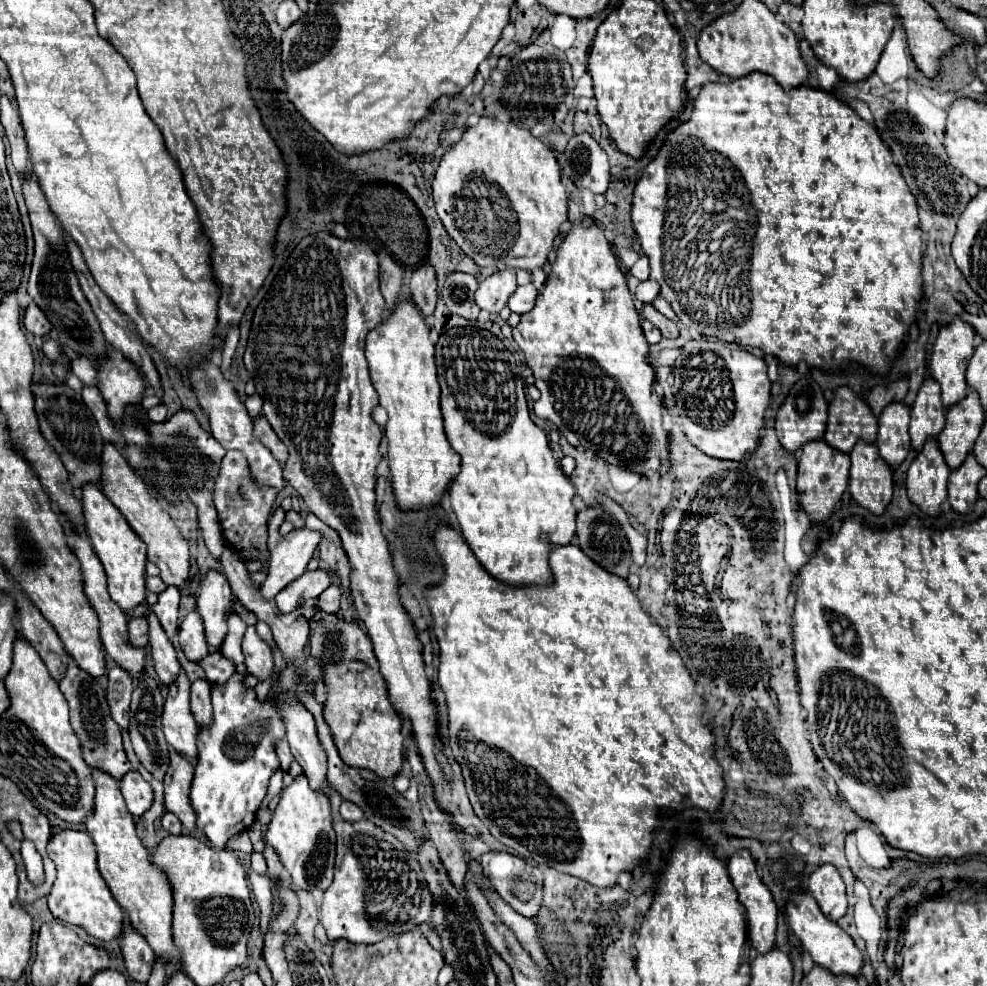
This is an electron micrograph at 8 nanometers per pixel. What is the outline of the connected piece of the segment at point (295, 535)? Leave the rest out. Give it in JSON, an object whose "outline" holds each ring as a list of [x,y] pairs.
{"outline":[[[293,529],[287,535],[269,533],[269,575],[261,587],[263,597],[273,599],[281,589],[301,577],[321,541],[321,531]]]}

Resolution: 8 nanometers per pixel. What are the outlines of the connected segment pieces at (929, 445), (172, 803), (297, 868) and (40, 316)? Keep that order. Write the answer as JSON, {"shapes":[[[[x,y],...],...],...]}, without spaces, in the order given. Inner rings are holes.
{"shapes":[[[[927,441],[923,451],[915,457],[907,473],[907,495],[925,515],[937,517],[947,499],[949,467],[939,451],[937,441]]],[[[171,753],[171,765],[163,779],[165,805],[167,805],[167,811],[171,811],[179,817],[179,821],[183,823],[183,827],[189,833],[193,833],[197,829],[197,825],[195,825],[197,815],[191,809],[191,801],[189,801],[193,773],[195,773],[193,763],[189,763],[185,757],[179,757],[179,753]]],[[[305,775],[295,777],[291,787],[283,789],[281,801],[273,811],[273,819],[267,827],[265,841],[273,845],[281,857],[281,863],[291,875],[295,889],[325,891],[331,885],[335,863],[335,831],[331,823],[331,807],[327,795],[315,793],[309,787]]],[[[29,303],[27,311],[25,311],[25,317],[23,317],[23,325],[29,333],[37,335],[37,337],[43,337],[51,331],[51,323],[49,319],[45,317],[45,313],[35,305],[35,303]]]]}

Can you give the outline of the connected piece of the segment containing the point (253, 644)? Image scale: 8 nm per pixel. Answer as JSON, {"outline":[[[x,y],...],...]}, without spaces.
{"outline":[[[249,627],[243,635],[243,655],[245,655],[245,665],[251,675],[257,675],[259,681],[271,679],[273,683],[277,677],[271,675],[273,669],[273,655],[269,645],[257,635],[255,627]]]}

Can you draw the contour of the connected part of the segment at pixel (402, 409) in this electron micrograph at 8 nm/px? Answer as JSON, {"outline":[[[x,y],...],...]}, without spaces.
{"outline":[[[403,301],[395,313],[367,335],[367,363],[379,405],[385,407],[389,415],[385,437],[389,441],[387,457],[397,505],[401,511],[435,507],[459,473],[459,455],[453,451],[443,431],[435,347],[429,341],[425,317],[415,309],[413,301]]]}

